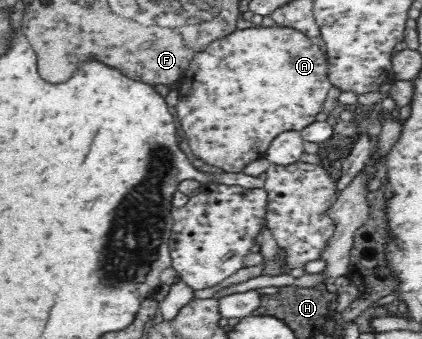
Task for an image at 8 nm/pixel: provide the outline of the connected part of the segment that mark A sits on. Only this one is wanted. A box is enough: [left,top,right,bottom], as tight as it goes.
[176,25,332,173]

